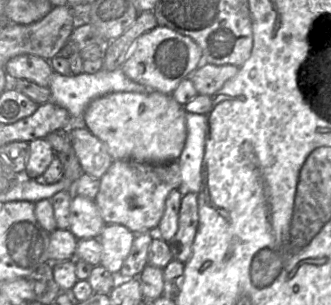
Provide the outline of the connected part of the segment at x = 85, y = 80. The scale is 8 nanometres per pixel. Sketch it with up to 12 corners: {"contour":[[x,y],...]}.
{"contour":[[121,68],[63,76],[53,71],[50,101],[82,123],[96,98],[146,93]]}

